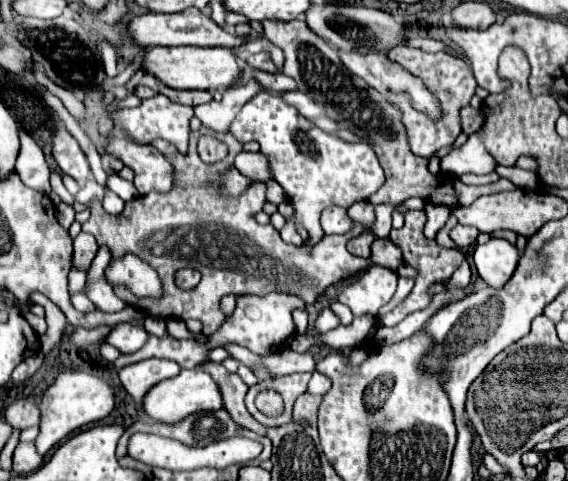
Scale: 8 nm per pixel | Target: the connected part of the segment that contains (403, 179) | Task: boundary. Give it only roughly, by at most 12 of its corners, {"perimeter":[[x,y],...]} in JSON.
{"perimeter":[[303,19],[261,21],[283,73],[327,115],[369,137],[385,171],[373,205],[471,205],[513,191],[431,175],[399,111],[359,83]]}

